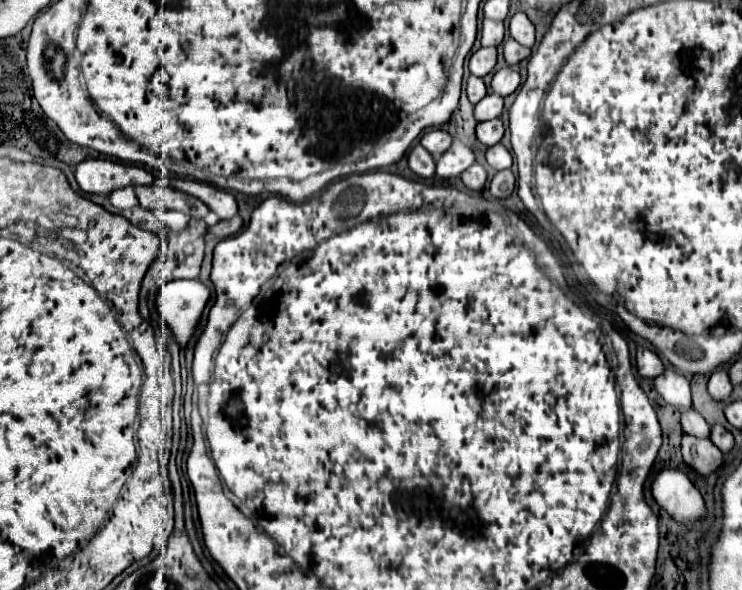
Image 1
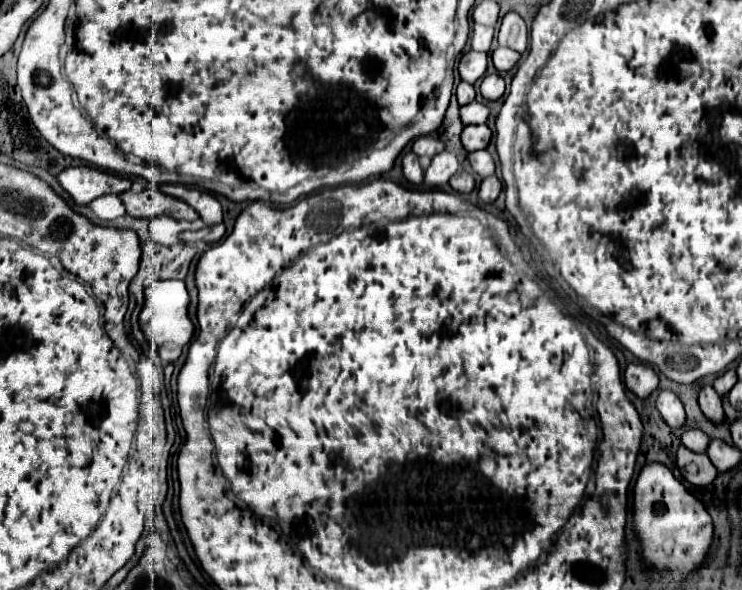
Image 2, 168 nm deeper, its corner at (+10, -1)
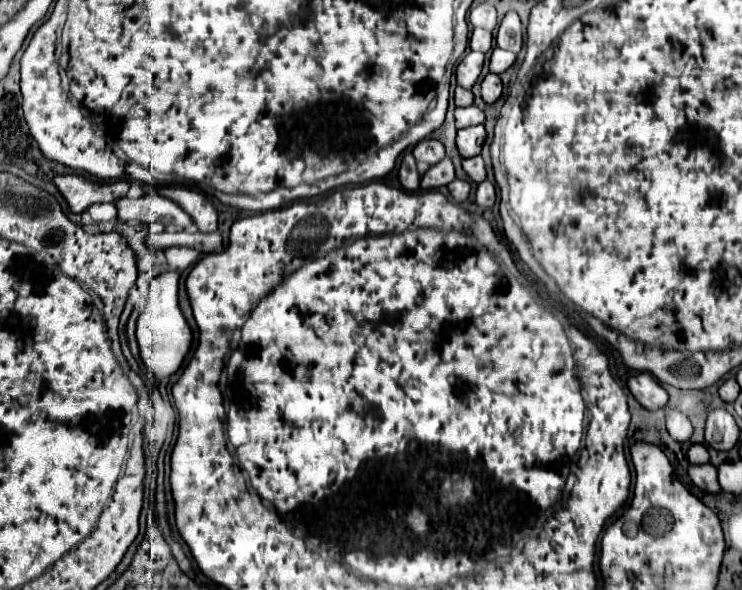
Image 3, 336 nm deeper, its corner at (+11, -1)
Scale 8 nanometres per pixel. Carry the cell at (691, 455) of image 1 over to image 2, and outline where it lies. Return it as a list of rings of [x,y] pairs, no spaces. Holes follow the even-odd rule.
[[[683,445],[677,449],[677,467],[693,485],[709,485],[717,477],[717,469],[705,453],[693,453]]]

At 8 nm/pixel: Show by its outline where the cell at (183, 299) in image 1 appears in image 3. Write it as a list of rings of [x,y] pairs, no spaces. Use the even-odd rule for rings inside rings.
[[[168,271],[152,279],[148,303],[138,319],[138,329],[136,329],[140,357],[144,365],[148,367],[148,371],[158,381],[174,375],[182,367],[184,357],[188,355],[190,345],[192,345],[192,331],[178,307],[178,279],[180,279],[180,273],[176,271]]]

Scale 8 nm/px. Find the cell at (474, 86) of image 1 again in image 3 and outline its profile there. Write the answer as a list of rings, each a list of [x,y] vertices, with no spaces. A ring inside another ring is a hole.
[[[456,87],[454,101],[456,101],[456,107],[468,107],[468,105],[474,103],[474,95],[472,95],[472,91],[468,91],[468,89]]]

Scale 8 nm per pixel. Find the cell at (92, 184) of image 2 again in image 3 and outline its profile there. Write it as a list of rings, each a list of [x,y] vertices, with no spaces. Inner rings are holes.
[[[58,175],[54,177],[54,185],[70,205],[72,213],[82,213],[94,203],[118,201],[128,193],[128,181],[110,181],[110,183],[94,183],[80,175]]]

